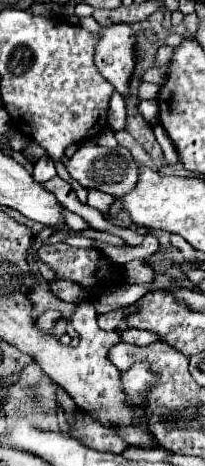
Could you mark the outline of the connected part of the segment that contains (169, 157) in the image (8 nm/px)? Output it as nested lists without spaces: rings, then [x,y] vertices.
[[[157,122],[154,125],[154,134],[159,142],[164,157],[164,164],[166,166],[173,166],[173,164],[177,164],[179,162],[179,156],[177,156],[177,150],[175,150],[175,146],[173,146],[173,142],[166,134],[165,130],[163,129],[162,125]]]

